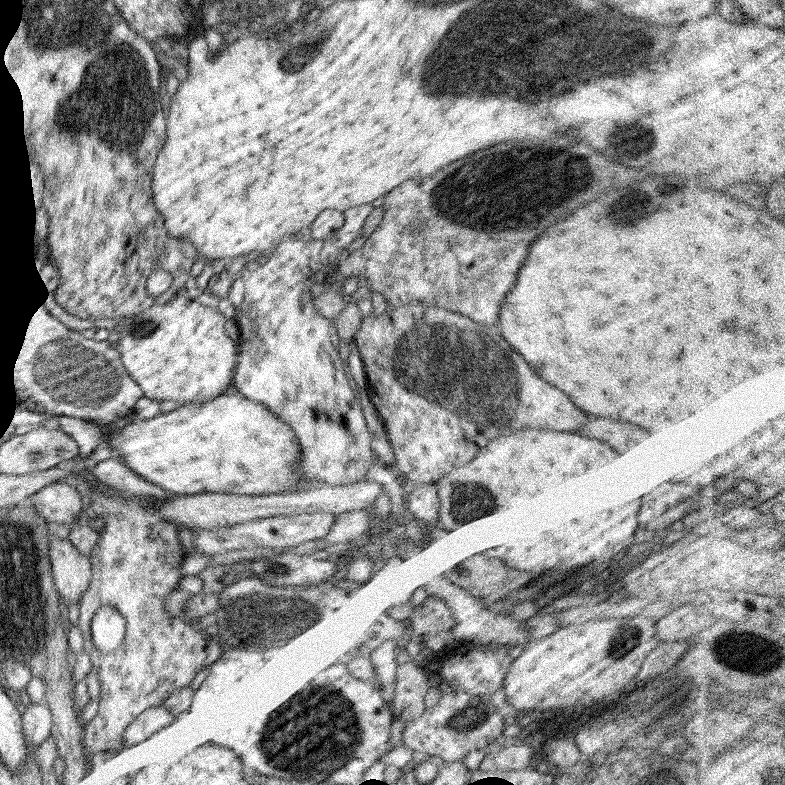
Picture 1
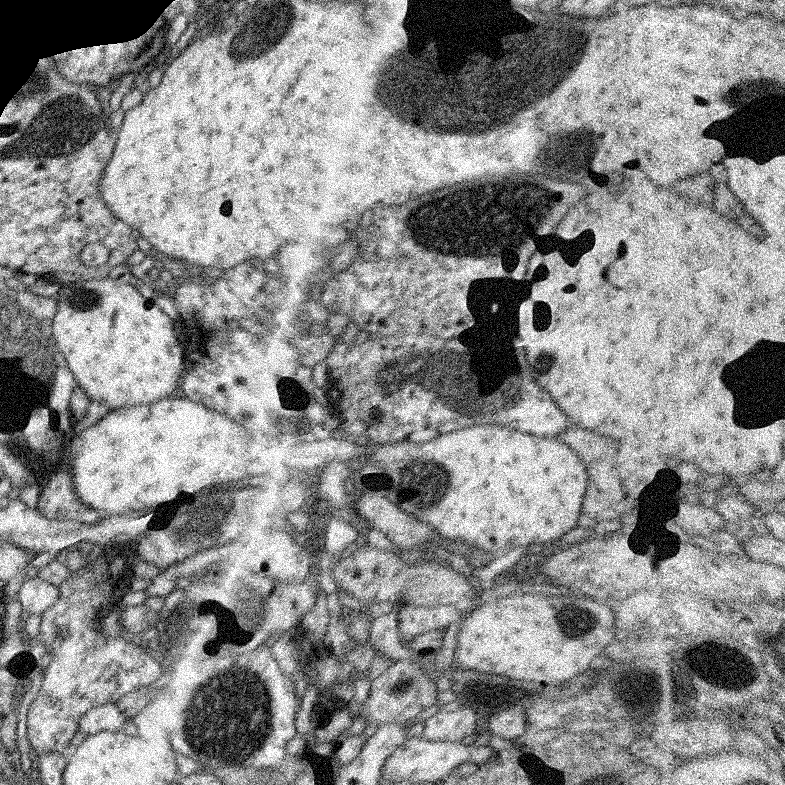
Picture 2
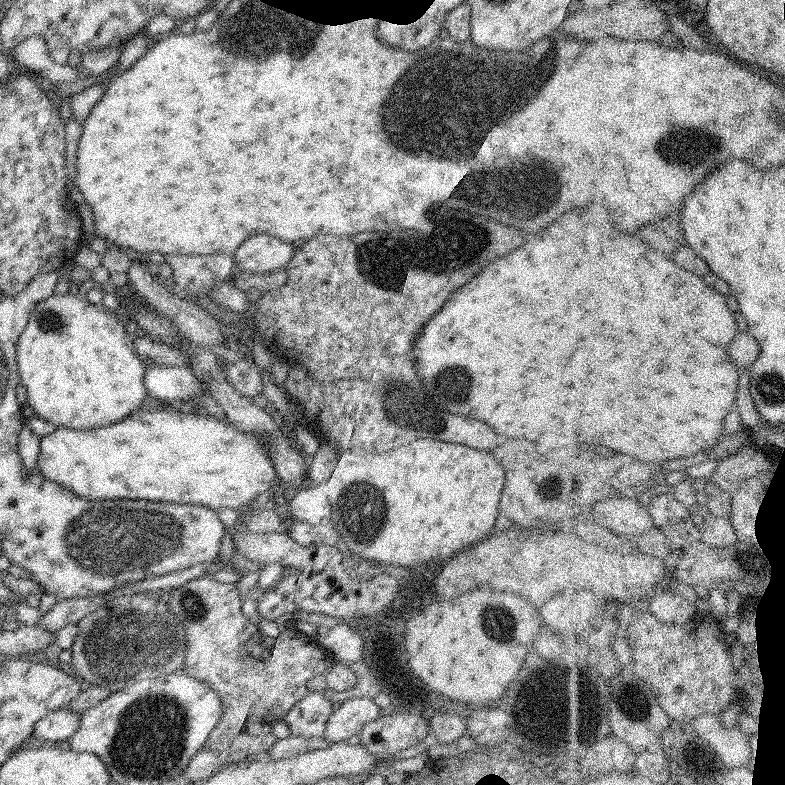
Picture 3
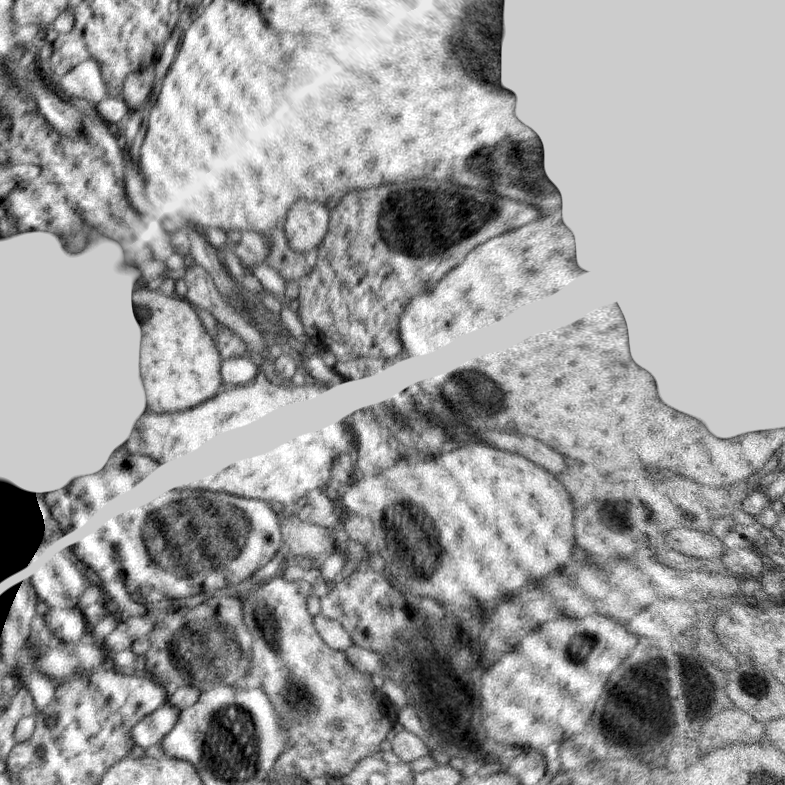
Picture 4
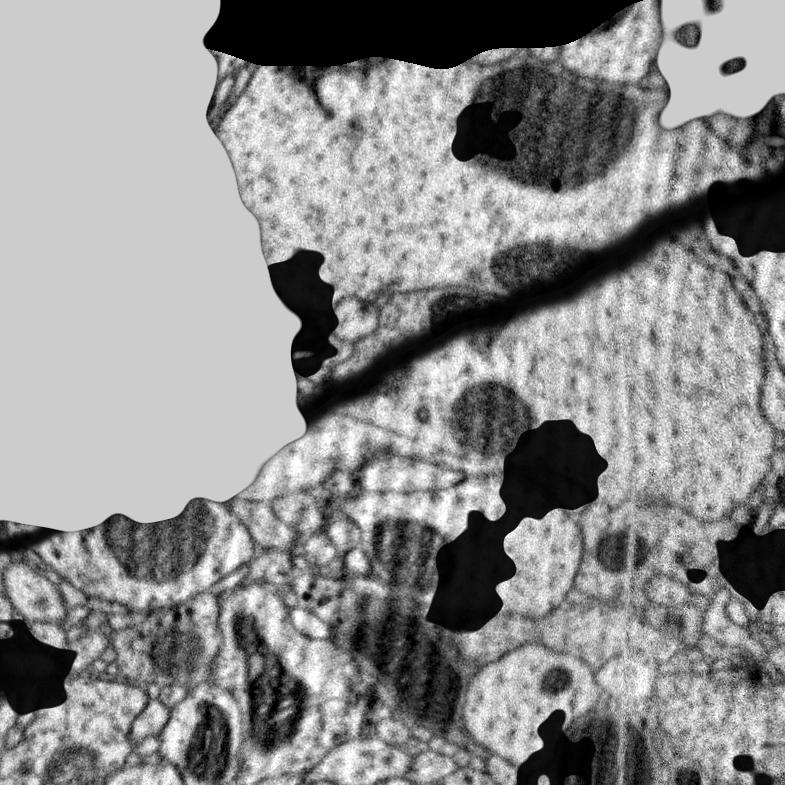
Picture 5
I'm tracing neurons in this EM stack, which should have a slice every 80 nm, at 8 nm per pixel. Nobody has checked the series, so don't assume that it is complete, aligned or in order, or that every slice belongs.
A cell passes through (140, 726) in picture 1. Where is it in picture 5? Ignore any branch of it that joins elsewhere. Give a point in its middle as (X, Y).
(155, 718)

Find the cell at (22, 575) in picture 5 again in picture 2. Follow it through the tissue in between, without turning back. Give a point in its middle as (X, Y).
(5, 562)

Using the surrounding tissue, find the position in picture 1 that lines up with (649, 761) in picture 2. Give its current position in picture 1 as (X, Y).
(688, 758)

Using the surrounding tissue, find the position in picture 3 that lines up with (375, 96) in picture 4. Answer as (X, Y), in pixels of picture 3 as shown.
(344, 167)

